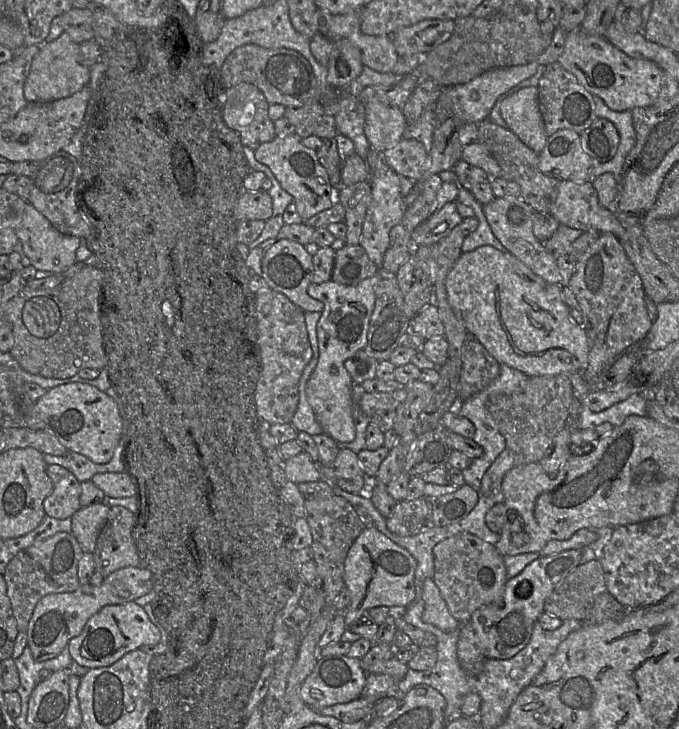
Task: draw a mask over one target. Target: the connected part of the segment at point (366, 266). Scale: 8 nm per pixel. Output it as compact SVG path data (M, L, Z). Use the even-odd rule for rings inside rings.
M339 243L335 246L332 278L336 283L356 286L361 281L374 276L378 271L360 245Z

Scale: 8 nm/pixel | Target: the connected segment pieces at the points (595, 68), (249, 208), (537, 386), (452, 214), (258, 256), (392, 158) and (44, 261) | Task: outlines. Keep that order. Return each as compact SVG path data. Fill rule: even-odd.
M581 29L566 33L564 50L557 62L574 74L587 91L599 96L610 109L615 111L631 111L636 107L654 105L662 86L662 70L656 63L646 59L632 58L611 44L604 36L590 35Z
M244 191L237 200L234 216L237 221L268 220L273 213L272 198L268 191Z
M572 374L529 377L514 393L489 397L487 409L506 443L505 449L483 475L479 489L494 504L504 500L501 483L505 474L516 466L539 462L556 435L569 424L573 401L571 378Z
M457 202L446 203L414 229L411 236L413 246L438 243L462 220L457 210Z
M272 238L260 243L250 250L246 264L264 278L267 286L284 294L290 301L304 312L322 312L324 304L309 295L308 286L313 277L312 247L306 247L296 241L283 238Z
M402 138L394 147L384 151L387 164L398 174L415 182L423 180L428 166L428 152L415 139Z
M29 202L26 204L17 236L25 255L37 270L61 274L76 262L76 251L81 243L81 238L57 231L49 220Z

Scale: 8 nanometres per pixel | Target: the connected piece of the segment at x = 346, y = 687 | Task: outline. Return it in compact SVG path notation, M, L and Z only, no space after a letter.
M346 655L318 657L312 672L301 685L300 697L306 705L315 710L347 703L361 697L366 675L367 672L362 667L361 659Z

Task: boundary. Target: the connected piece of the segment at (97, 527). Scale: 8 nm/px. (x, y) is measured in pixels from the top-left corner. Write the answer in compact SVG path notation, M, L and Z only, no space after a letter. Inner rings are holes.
M92 504L81 507L72 517L72 534L84 552L93 553L98 536L108 518L110 506Z

